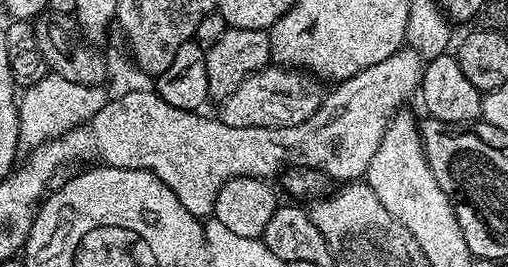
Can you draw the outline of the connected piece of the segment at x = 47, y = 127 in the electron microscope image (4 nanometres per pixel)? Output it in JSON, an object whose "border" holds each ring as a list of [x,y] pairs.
{"border":[[[54,74],[43,76],[41,82],[22,89],[18,97],[20,141],[24,145],[36,146],[86,125],[107,104],[109,93],[105,89],[106,87],[93,84],[69,82],[69,78],[61,78]]]}

